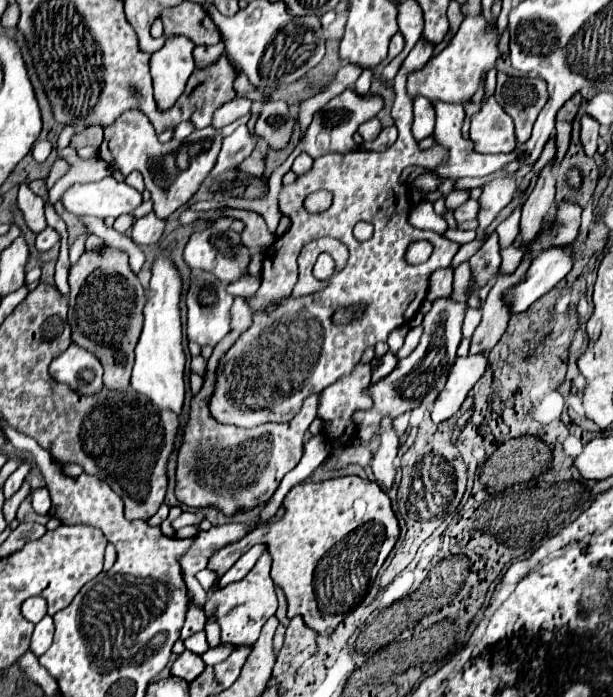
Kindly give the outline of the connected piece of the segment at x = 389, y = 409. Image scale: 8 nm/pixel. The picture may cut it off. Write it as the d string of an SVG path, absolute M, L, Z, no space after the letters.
M460 263L454 269L454 295L450 299L436 299L432 309L424 315L424 333L418 347L408 357L400 359L396 369L390 375L386 375L384 379L376 383L370 383L366 393L374 401L372 407L366 411L354 411L352 415L352 421L356 421L358 429L380 423L384 415L392 415L392 419L396 419L398 415L416 409L418 405L422 405L428 393L430 393L430 399L428 399L430 405L436 401L436 395L440 395L440 389L444 389L448 371L452 369L452 363L456 361L456 349L462 339L460 327L462 327L464 309L466 309L466 293L472 293L470 265Z

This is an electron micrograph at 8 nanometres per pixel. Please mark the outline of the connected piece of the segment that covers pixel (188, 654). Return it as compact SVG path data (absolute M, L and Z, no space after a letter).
M184 651L172 665L172 675L182 677L186 681L194 681L202 671L204 671L204 661L192 653L192 651Z

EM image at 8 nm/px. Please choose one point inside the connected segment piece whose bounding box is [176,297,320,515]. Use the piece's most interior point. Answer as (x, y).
(223, 466)

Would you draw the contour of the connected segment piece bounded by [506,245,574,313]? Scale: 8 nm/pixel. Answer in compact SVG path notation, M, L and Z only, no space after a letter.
M572 245L544 249L532 261L526 279L518 287L506 291L506 299L512 305L512 311L526 311L534 301L546 295L552 287L556 287L556 283L560 283L570 273L572 263Z

